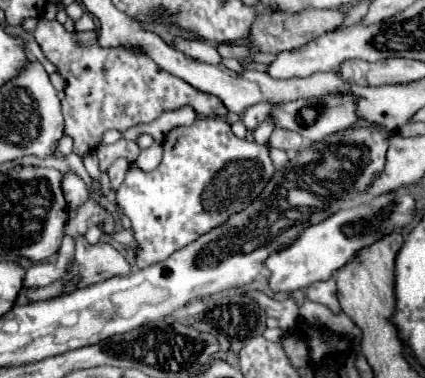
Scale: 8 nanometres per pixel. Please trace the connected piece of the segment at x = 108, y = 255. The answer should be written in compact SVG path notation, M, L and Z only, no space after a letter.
M83 236L77 238L73 270L65 278L79 276L79 288L89 286L93 282L101 282L105 278L117 274L129 274L131 266L123 258L123 254L111 244L95 244L91 246Z

